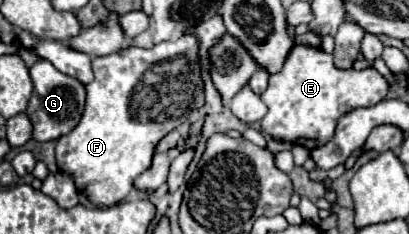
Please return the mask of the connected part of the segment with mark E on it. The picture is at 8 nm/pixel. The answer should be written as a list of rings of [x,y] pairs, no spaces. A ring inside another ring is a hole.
[[[295,44],[283,68],[269,76],[269,86],[261,94],[261,100],[269,108],[261,120],[261,130],[267,138],[285,140],[305,146],[307,150],[315,150],[335,136],[335,124],[341,116],[355,108],[375,106],[387,96],[387,90],[387,80],[373,66],[367,66],[365,70],[341,70],[335,68],[333,56],[325,54],[321,48]]]

